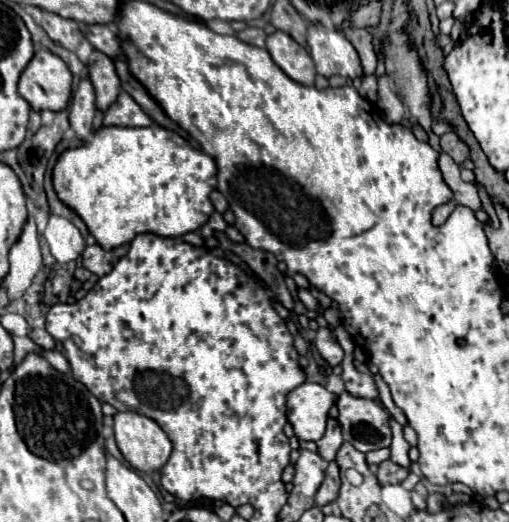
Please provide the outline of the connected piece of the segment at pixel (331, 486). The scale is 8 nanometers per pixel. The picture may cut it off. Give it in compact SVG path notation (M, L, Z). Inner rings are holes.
M331 462L325 470L325 480L319 488L319 492L315 494L315 502L317 506L325 506L329 502L335 502L337 496L339 496L339 484L341 484L341 478L339 478L339 466L335 462Z

